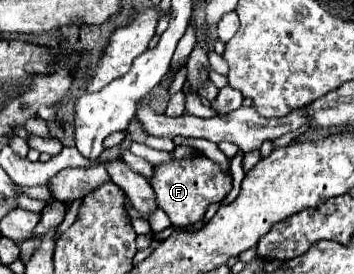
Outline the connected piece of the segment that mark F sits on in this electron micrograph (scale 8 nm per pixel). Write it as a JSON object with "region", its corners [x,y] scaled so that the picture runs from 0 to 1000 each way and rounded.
{"region":[[[520,577],[520,584],[486,584],[480,599],[441,606],[441,635],[429,657],[429,686],[441,701],[446,759],[458,759],[475,796],[486,803],[486,825],[537,825],[571,803],[588,745],[621,737],[655,686],[655,650],[638,642],[616,599],[571,577]]]}

